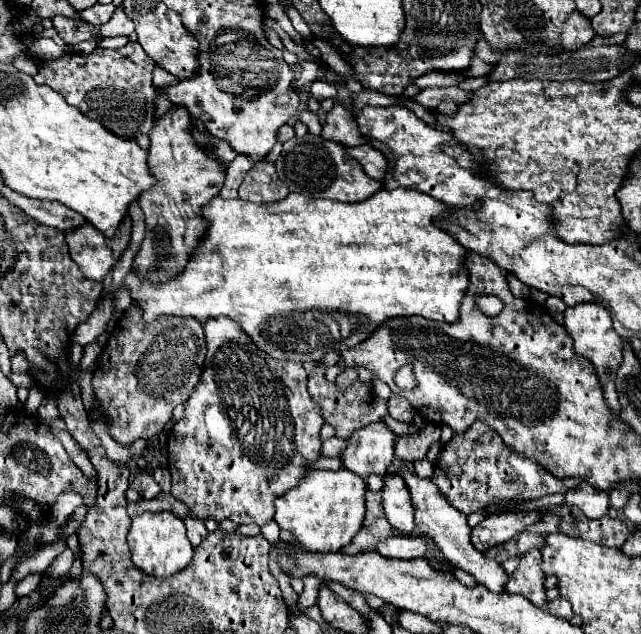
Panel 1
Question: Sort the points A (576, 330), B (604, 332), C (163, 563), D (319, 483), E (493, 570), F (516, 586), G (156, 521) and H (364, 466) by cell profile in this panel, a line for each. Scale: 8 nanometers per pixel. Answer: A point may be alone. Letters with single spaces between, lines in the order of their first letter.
A B
C G
D
E
F
H

